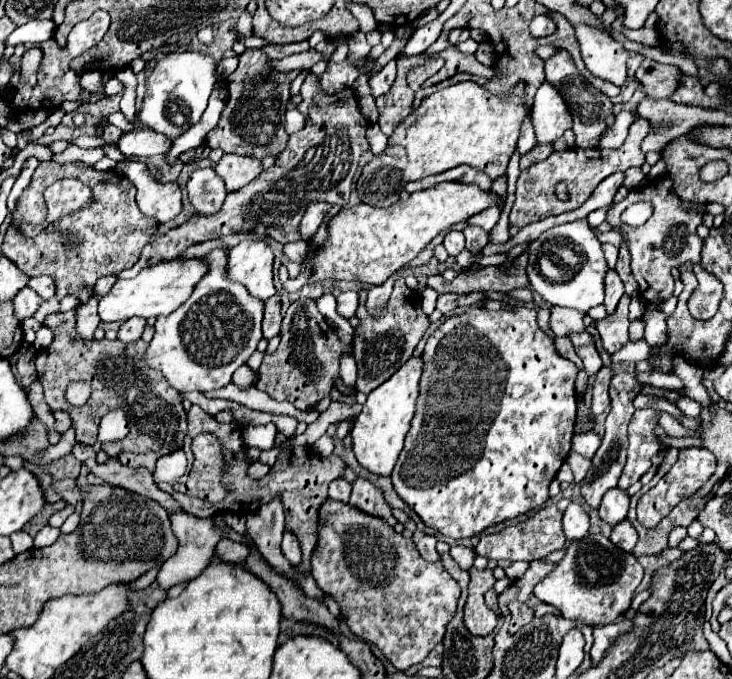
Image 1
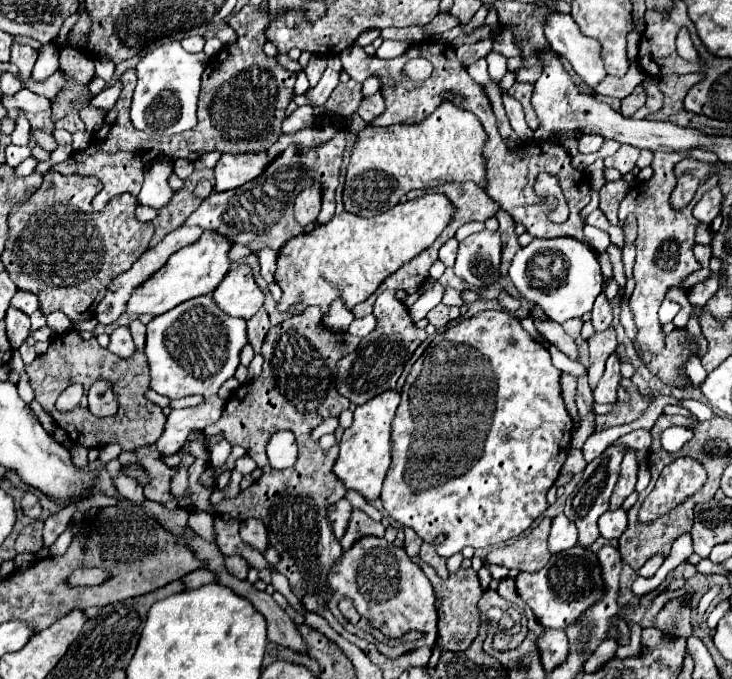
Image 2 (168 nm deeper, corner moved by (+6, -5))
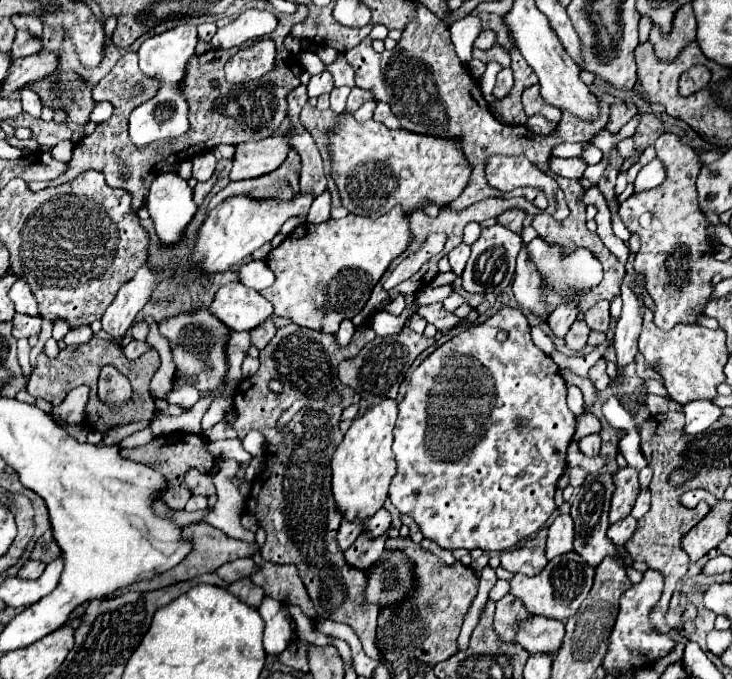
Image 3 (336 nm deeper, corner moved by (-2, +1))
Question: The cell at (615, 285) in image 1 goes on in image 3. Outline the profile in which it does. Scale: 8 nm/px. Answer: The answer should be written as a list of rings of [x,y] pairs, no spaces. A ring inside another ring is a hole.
[[[601,300],[593,308],[589,308],[585,312],[585,322],[591,330],[607,332],[607,328],[609,328],[609,302]]]

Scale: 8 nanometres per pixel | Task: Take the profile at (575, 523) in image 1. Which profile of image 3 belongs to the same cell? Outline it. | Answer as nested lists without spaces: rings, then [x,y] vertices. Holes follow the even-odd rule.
[[[561,514],[553,520],[549,526],[549,536],[547,536],[547,558],[555,558],[559,554],[565,554],[573,550],[573,540],[575,540],[575,526],[569,514]]]

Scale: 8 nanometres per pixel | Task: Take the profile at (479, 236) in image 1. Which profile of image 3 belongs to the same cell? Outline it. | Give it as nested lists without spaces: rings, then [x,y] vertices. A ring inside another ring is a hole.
[[[495,224],[481,230],[481,236],[477,242],[471,244],[471,256],[467,260],[467,266],[461,274],[463,288],[467,292],[505,292],[505,288],[511,284],[515,274],[515,256],[519,256],[519,248],[523,246],[523,240],[519,234],[511,232],[509,228]]]

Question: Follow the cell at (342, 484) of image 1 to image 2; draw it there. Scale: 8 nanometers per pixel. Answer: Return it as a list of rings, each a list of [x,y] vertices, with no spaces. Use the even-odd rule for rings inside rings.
[[[341,498],[341,502],[329,510],[329,520],[333,524],[333,534],[337,540],[343,538],[347,524],[349,524],[349,518],[351,518],[351,512],[353,512],[353,506],[349,504],[347,498]]]

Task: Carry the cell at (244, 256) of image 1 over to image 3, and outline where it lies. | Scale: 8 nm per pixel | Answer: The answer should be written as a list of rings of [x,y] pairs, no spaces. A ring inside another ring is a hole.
[[[231,282],[215,292],[211,312],[235,332],[251,330],[273,314],[273,306],[257,290],[245,288],[241,282]]]

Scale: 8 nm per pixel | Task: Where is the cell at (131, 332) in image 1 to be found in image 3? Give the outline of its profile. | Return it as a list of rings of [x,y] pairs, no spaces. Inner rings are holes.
[[[131,340],[125,348],[123,348],[123,352],[125,352],[125,356],[129,358],[129,360],[135,360],[135,358],[139,358],[143,352],[147,352],[149,350],[149,344],[145,344],[145,342],[139,342],[139,340]]]

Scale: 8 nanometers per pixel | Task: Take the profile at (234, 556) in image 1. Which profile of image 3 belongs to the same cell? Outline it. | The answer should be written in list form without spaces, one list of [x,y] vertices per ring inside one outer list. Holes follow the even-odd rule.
[[[247,578],[247,580],[237,580],[235,584],[229,586],[229,592],[235,594],[235,596],[237,596],[239,600],[243,600],[245,604],[253,606],[253,608],[259,606],[259,602],[261,602],[261,598],[263,598],[263,594],[265,594],[263,588],[259,588],[257,584],[251,582],[251,578]]]

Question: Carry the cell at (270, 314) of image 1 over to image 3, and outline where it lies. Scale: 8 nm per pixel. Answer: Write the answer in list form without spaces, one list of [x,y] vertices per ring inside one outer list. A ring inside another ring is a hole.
[[[267,318],[263,324],[259,324],[259,328],[253,328],[249,334],[251,334],[251,342],[253,342],[253,346],[257,346],[259,350],[263,350],[267,344],[269,344],[269,340],[273,338],[273,334],[275,334],[275,324],[273,324],[273,318]]]

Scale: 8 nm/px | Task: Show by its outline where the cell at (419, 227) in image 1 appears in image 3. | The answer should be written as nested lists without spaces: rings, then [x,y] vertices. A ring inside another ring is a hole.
[[[399,206],[375,220],[347,214],[341,220],[301,224],[265,258],[277,280],[261,294],[273,304],[277,316],[327,334],[337,332],[343,318],[361,312],[379,278],[411,242],[411,220]]]

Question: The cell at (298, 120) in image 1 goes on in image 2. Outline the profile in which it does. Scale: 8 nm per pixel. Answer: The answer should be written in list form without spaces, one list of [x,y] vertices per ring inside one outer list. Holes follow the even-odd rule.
[[[299,106],[291,116],[285,118],[283,122],[283,132],[291,134],[297,130],[303,130],[313,124],[313,108],[311,106]]]

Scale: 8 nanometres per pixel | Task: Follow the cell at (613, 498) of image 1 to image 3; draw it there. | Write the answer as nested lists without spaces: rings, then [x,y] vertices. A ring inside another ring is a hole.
[[[627,516],[615,524],[609,526],[607,530],[607,536],[613,540],[613,544],[625,544],[635,532],[635,518],[633,516]]]

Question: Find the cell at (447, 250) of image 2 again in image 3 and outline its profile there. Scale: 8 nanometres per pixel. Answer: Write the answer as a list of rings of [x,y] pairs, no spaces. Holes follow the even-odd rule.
[[[459,244],[457,248],[453,248],[451,252],[449,252],[449,264],[451,264],[451,270],[457,274],[457,276],[461,276],[461,272],[463,272],[463,268],[465,268],[465,262],[467,262],[467,258],[469,258],[469,246],[467,244]]]

